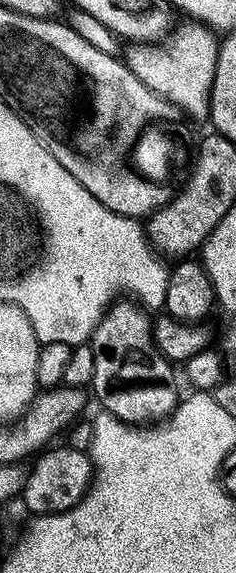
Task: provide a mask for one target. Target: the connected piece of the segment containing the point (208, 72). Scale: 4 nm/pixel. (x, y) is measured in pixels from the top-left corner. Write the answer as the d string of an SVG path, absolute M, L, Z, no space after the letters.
M199 21L177 24L170 36L160 43L132 43L123 50L128 70L163 101L176 106L185 118L207 122L212 112L212 84L220 54L217 34Z

